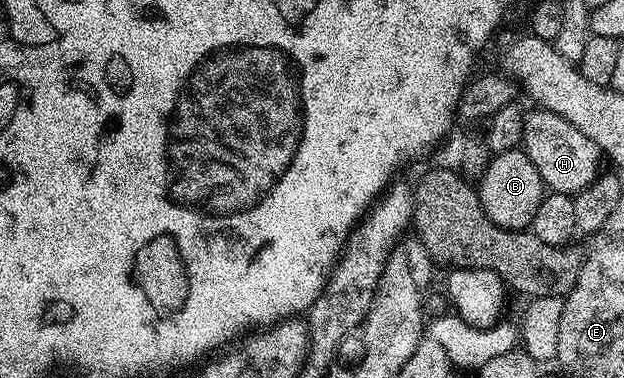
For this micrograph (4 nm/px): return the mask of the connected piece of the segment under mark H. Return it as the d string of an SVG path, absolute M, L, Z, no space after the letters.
M535 108L526 113L526 126L522 136L521 148L536 163L540 179L547 190L555 193L575 195L588 188L600 176L598 164L604 161L604 154L596 143L582 134L568 121L548 109Z

